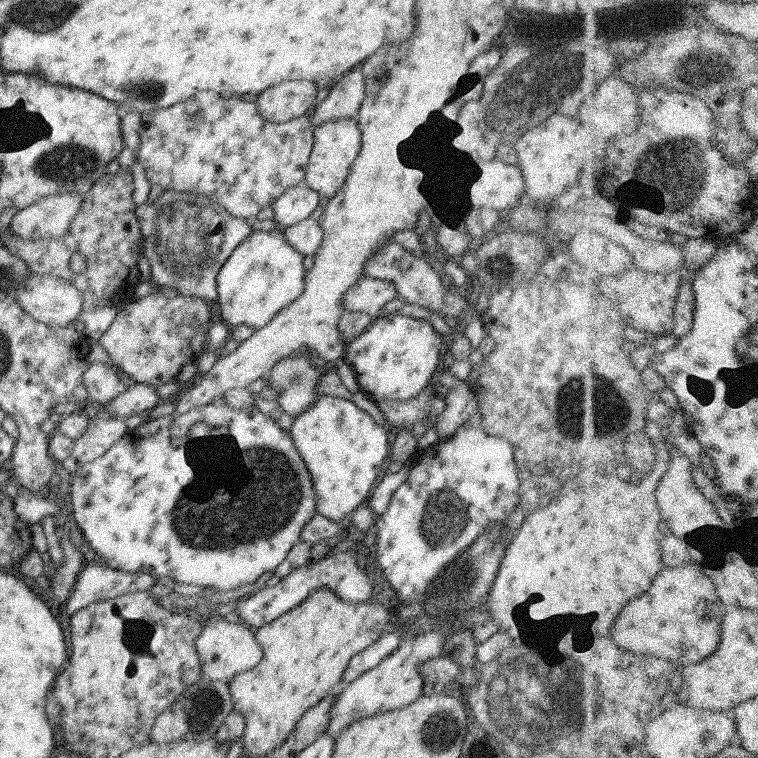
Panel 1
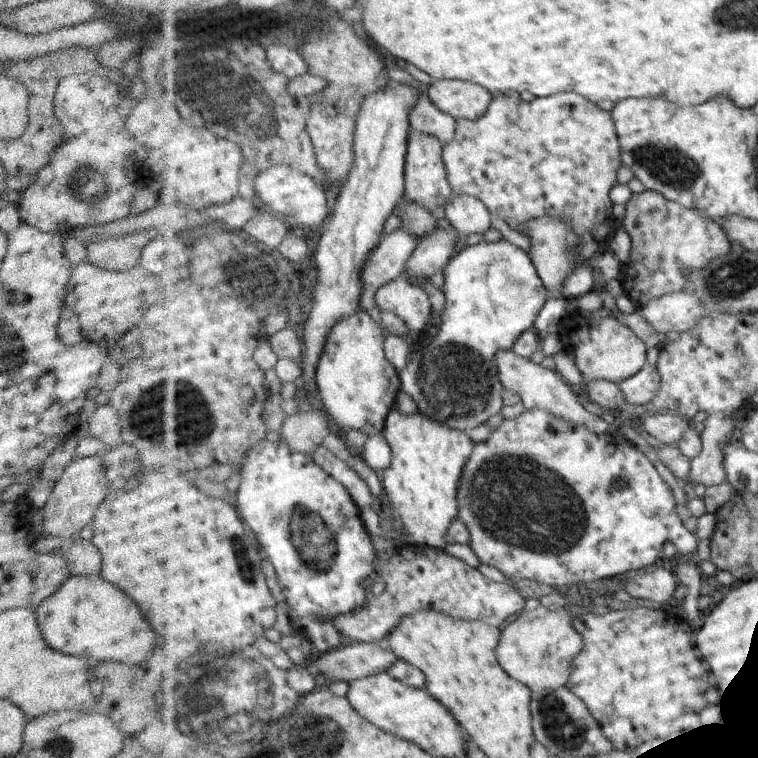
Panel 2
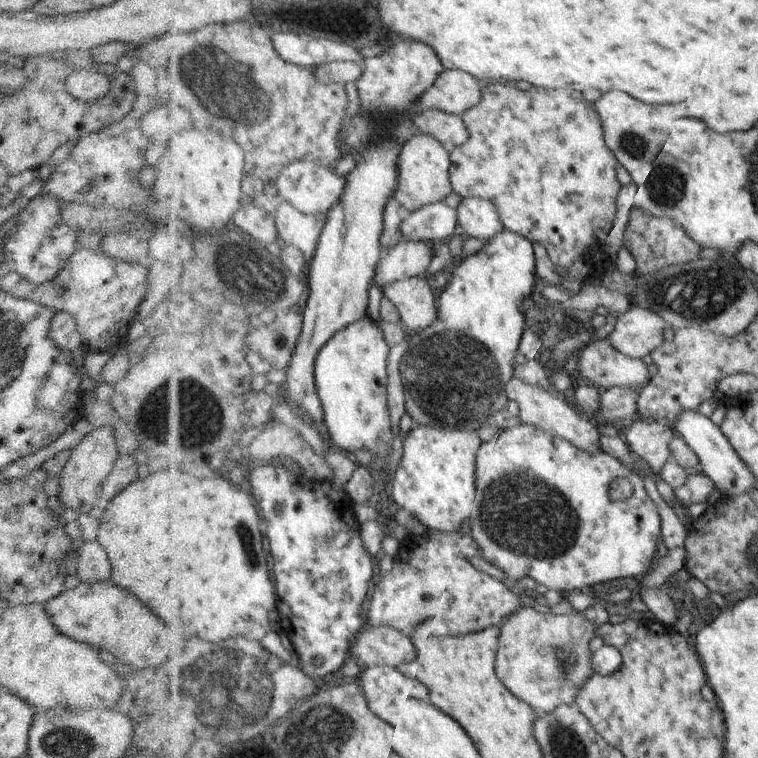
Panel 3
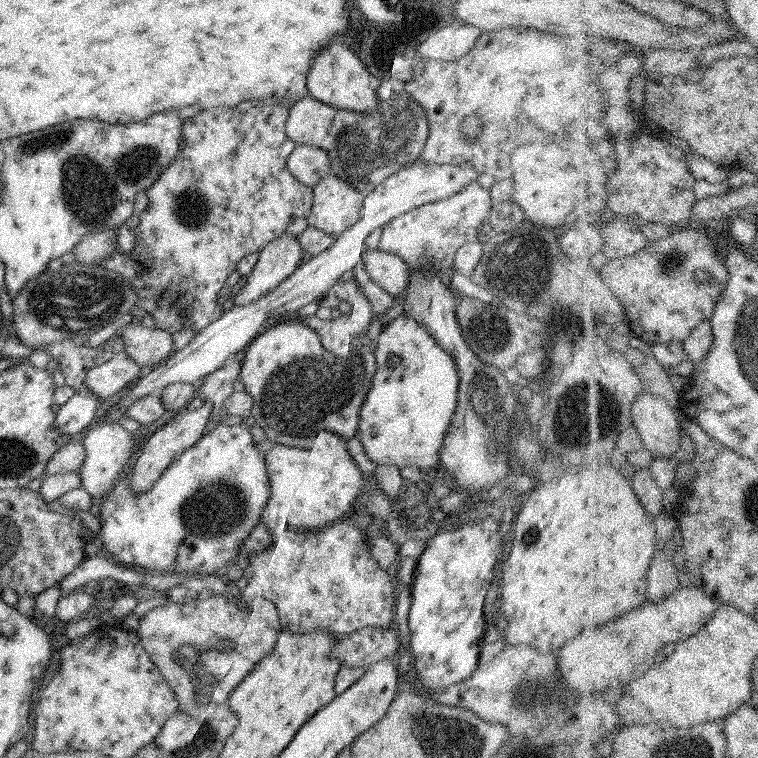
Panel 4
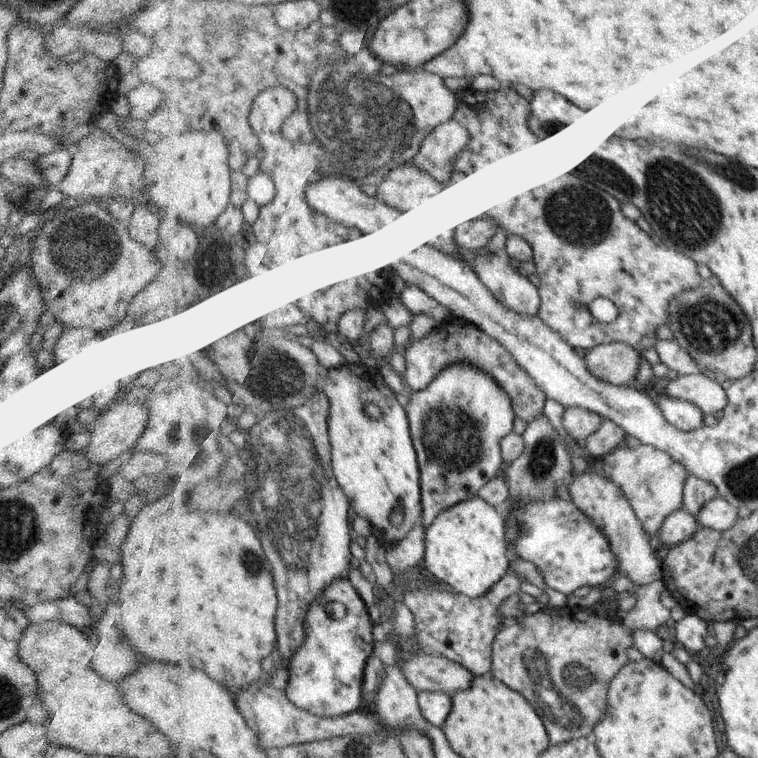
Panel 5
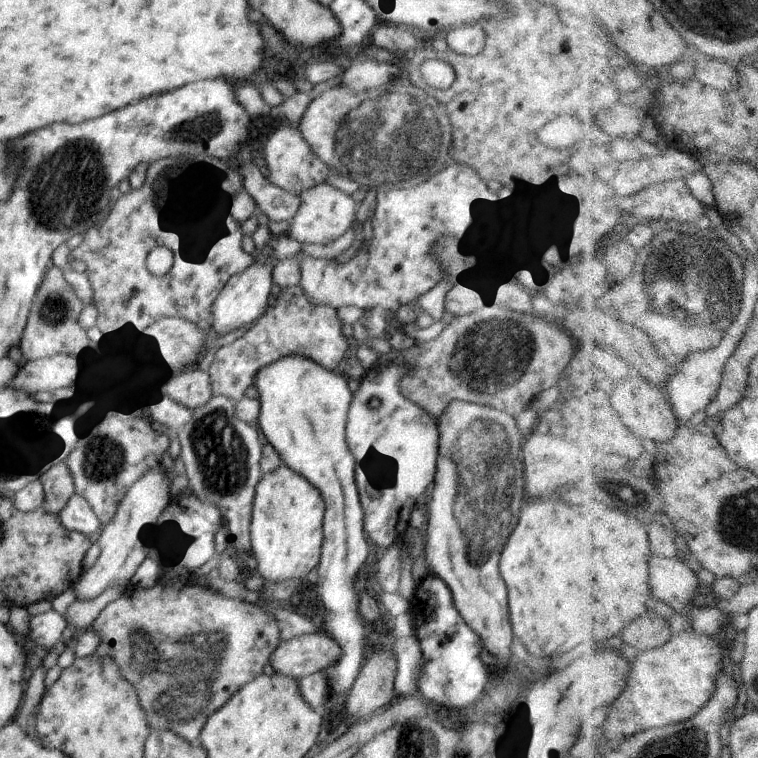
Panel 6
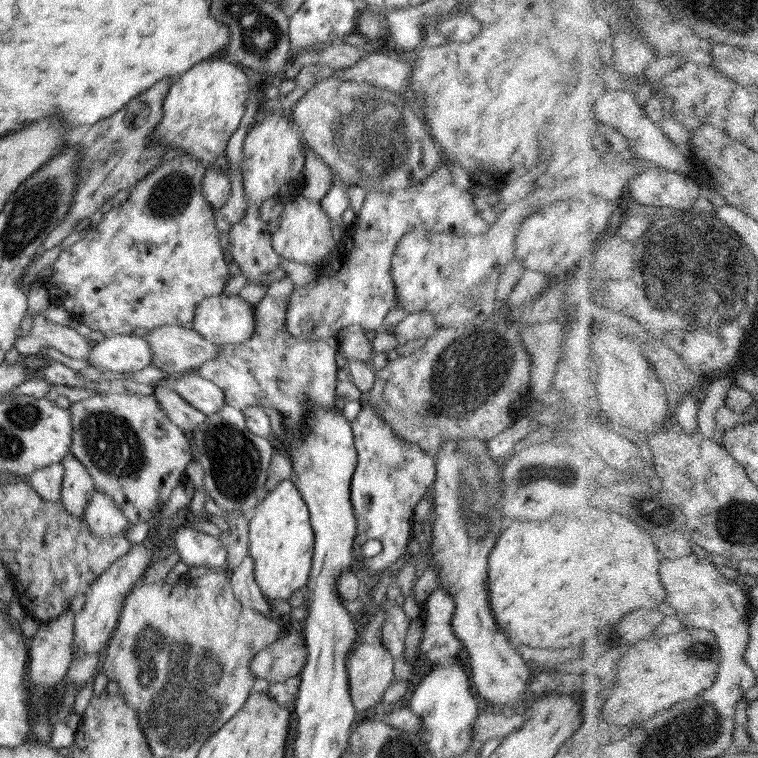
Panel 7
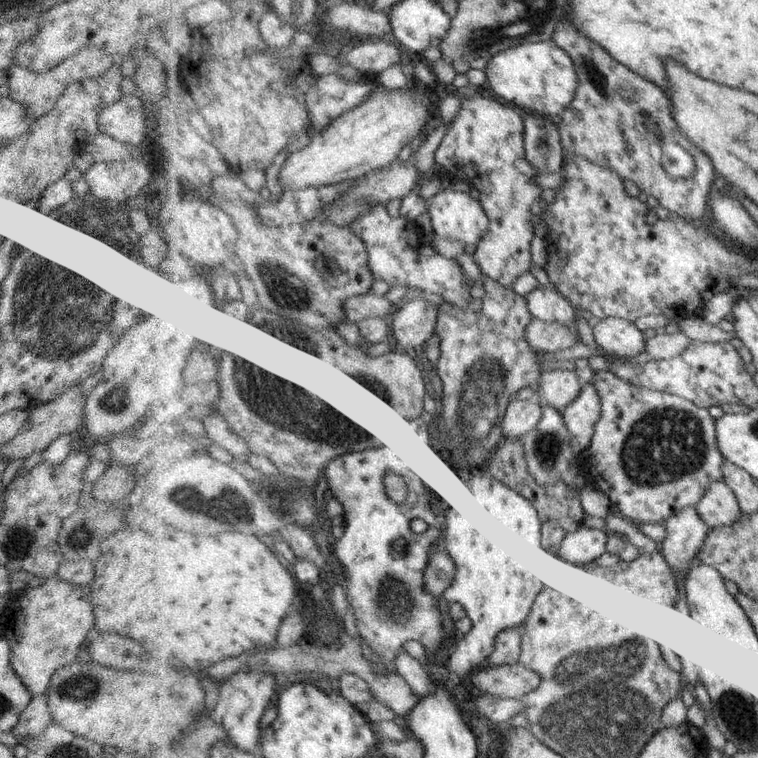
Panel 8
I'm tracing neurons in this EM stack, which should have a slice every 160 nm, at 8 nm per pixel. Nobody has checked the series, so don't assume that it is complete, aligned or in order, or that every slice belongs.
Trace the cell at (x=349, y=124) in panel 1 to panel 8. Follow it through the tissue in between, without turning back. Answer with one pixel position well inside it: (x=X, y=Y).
(x=457, y=216)

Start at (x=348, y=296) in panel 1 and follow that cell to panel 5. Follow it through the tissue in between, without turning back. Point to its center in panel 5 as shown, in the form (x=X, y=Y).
(x=452, y=341)

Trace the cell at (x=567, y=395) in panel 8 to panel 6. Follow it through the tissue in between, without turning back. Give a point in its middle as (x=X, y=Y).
(x=192, y=388)

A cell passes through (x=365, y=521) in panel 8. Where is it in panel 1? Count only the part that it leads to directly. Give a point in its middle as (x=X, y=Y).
(x=394, y=360)

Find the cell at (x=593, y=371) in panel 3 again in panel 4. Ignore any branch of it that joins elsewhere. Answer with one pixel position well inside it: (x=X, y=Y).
(x=106, y=379)

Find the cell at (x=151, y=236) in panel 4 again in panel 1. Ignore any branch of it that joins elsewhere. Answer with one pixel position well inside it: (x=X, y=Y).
(x=223, y=150)

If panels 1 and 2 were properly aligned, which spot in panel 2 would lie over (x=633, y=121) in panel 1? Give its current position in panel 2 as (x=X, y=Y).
(x=124, y=121)

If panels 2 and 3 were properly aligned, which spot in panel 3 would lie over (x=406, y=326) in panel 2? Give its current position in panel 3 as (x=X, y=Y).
(x=410, y=317)

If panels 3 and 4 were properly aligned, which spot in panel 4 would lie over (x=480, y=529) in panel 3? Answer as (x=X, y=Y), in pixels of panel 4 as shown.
(x=266, y=519)

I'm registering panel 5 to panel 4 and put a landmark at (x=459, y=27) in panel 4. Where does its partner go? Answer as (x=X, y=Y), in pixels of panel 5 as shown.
(x=288, y=0)

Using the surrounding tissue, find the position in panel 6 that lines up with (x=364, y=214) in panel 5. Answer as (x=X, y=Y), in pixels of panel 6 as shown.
(x=379, y=220)

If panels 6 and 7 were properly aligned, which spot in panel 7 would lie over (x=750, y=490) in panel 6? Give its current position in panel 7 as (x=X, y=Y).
(x=750, y=493)

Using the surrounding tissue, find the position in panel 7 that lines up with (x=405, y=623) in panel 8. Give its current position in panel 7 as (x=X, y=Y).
(x=350, y=611)

